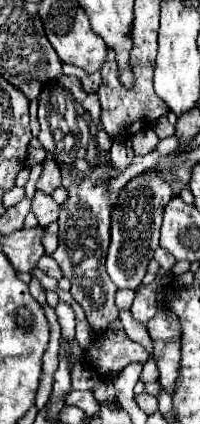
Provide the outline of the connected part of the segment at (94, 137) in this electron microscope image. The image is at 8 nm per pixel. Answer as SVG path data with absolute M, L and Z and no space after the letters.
M61 75L59 79L51 81L41 91L41 97L39 97L39 123L41 123L39 141L45 147L45 151L49 151L53 155L53 159L57 161L57 165L61 169L61 175L63 175L63 187L69 191L69 197L61 205L61 213L59 213L59 221L57 221L59 223L59 235L61 235L59 247L51 257L61 267L63 277L67 277L71 281L71 295L83 307L87 321L93 325L95 331L101 331L113 319L117 319L117 315L119 315L119 309L115 305L117 287L113 285L113 281L109 281L109 275L105 271L105 257L107 257L107 247L109 247L109 237L111 237L111 233L109 233L109 229L111 229L111 207L117 205L117 197L121 193L121 187L125 187L133 177L141 175L147 167L157 163L159 155L169 155L177 149L177 137L161 139L153 153L147 153L143 157L135 157L135 161L123 173L119 173L113 167L111 157L109 157L111 141L109 141L109 135L105 133L105 129L101 125L101 119L99 119L99 99L97 99L97 95L87 95L81 89L79 81L75 77L67 77L67 75Z

